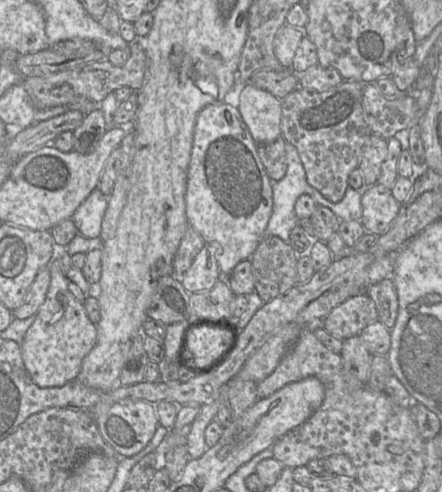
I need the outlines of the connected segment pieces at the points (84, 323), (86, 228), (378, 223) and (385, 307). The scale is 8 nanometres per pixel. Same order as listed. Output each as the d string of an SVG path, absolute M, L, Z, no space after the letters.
M52 259L49 269L51 281L45 301L35 314L35 320L27 330L20 346L24 366L32 381L40 388L62 387L76 379L84 357L92 350L97 341L97 327L88 318L83 304L78 302L69 291L60 260Z
M97 187L80 204L71 217L78 234L87 239L98 238L101 233L102 220L108 205L105 196Z
M382 184L364 186L358 191L362 193L361 223L366 233L386 234L398 216L401 203L394 198L391 189Z
M392 277L371 285L364 291L375 303L378 320L388 329L395 325L398 315L398 294Z

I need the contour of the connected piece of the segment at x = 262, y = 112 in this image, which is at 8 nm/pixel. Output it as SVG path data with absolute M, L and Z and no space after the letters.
M247 83L237 109L258 145L272 143L282 136L282 100L268 91Z

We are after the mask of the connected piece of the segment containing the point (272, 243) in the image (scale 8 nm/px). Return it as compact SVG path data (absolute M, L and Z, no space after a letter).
M262 238L250 261L255 291L264 303L287 293L297 284L298 259L293 247L281 238Z

